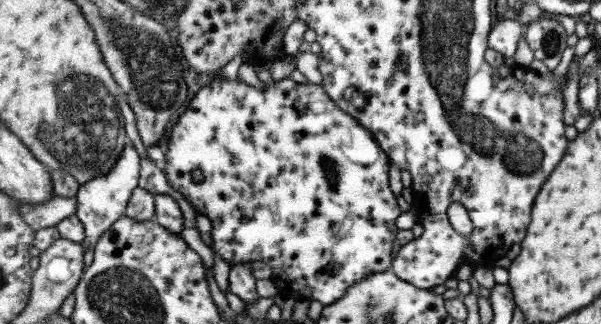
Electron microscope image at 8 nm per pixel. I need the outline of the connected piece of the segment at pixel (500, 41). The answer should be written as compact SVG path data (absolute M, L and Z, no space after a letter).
M501 20L492 27L488 37L488 47L503 53L507 58L514 58L521 36L525 36L525 29L527 27L521 25L518 20Z

